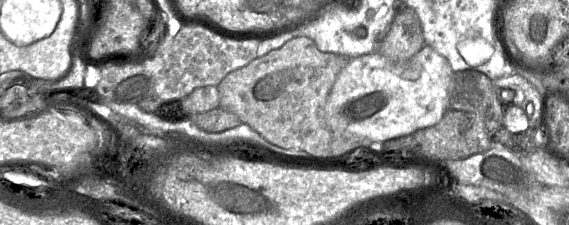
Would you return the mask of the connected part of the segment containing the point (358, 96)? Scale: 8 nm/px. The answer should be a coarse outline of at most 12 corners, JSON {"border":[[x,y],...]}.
{"border":[[433,48],[352,58],[325,102],[372,142],[438,124],[453,70]]}

